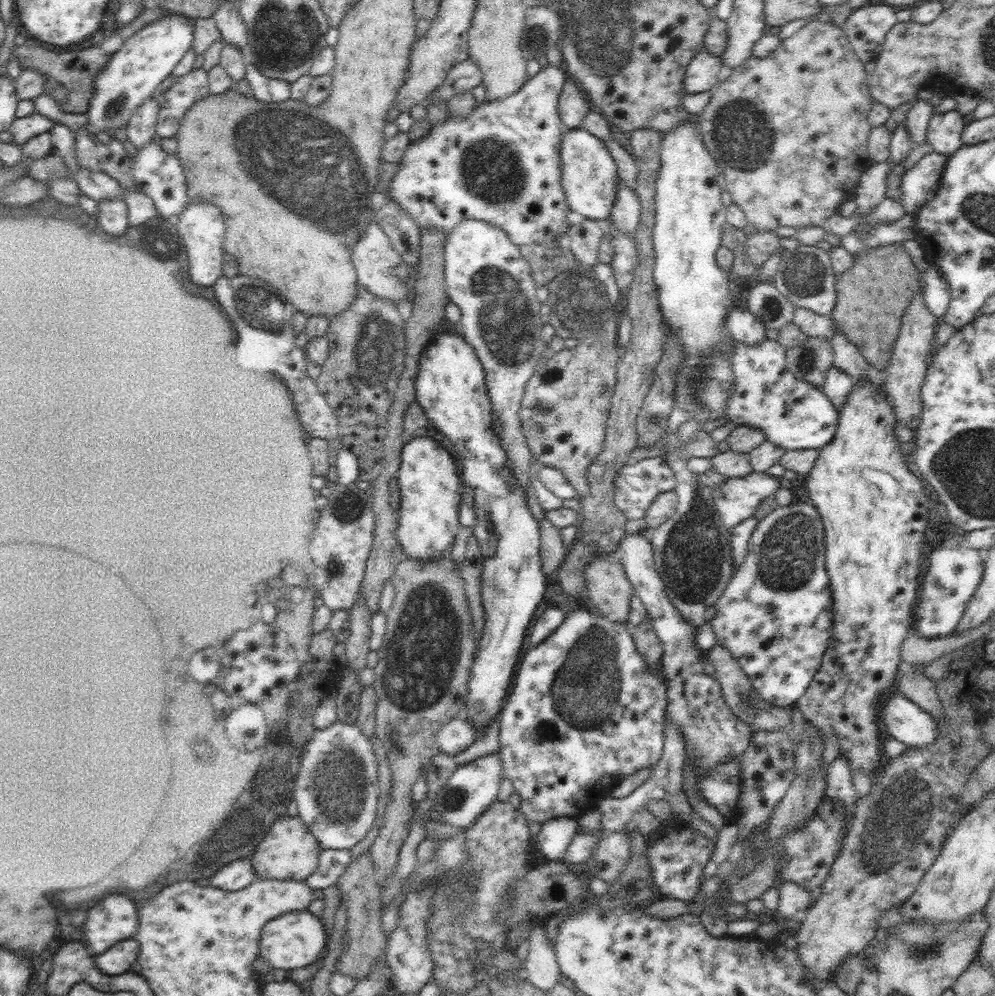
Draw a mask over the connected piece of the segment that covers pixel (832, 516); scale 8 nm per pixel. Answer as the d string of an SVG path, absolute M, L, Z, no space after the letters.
M868 378L859 379L850 391L842 410L840 410L838 427L834 438L826 446L819 449L818 458L812 470L807 474L809 477L808 482L806 482L806 488L808 488L810 495L810 503L817 508L823 522L823 528L825 529L825 564L833 598L833 635L822 655L817 673L812 677L812 682L804 691L804 694L795 702L794 707L797 706L805 721L811 722L817 728L817 731L821 732L819 737L821 740L824 740L824 744L827 736L831 734L837 736L840 756L846 757L852 772L864 771L871 778L874 778L880 771L884 760L881 750L882 739L878 735L878 723L876 722L878 704L880 704L880 696L884 694L884 690L890 688L890 685L896 682L903 667L901 644L915 622L913 610L915 610L914 605L918 602L919 598L918 574L920 574L920 554L922 554L922 546L924 546L924 530L928 526L928 512L930 512L930 500L924 493L921 476L910 472L906 468L904 460L902 460L902 454L905 455L905 453L900 451L901 442L894 435L897 421L893 408L894 406L890 399L885 395L883 385L876 389Z

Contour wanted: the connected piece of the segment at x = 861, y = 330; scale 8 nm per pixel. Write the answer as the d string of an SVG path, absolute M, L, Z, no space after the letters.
M896 243L894 252L882 254L879 259L856 253L855 263L852 265L852 268L840 275L835 275L834 286L837 298L831 317L835 322L835 326L846 334L850 343L856 345L858 351L860 351L868 363L879 371L886 370L894 344L898 339L904 311L906 311L915 294L923 293L921 276L916 266L913 265L913 261L903 247L896 245Z

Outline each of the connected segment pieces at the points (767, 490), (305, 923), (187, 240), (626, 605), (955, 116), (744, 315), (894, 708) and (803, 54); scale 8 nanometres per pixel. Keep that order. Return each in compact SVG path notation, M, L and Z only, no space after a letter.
M752 471L748 476L726 478L713 489L713 503L727 529L753 516L755 508L765 498L773 496L785 485L768 472Z
M308 909L284 913L270 919L260 931L258 955L262 956L273 968L284 970L299 969L312 964L324 954L326 935L324 925L319 917L312 915Z
M198 202L198 204L188 203L188 206L178 215L178 234L182 242L186 244L186 252L189 258L189 275L194 284L202 286L212 286L222 273L222 256L225 239L224 218L220 210L212 204Z
M601 550L583 568L589 601L606 618L629 623L633 586L622 564L614 563L612 550Z
M956 109L931 116L927 128L927 143L940 154L953 155L962 145L962 131L966 126L964 116Z
M734 306L734 309L728 313L724 324L738 344L762 345L766 341L767 328L750 313L748 307L743 310Z
M900 692L886 702L882 716L891 738L908 747L928 748L939 735L933 716Z
M813 17L791 37L782 39L773 53L764 58L752 56L746 59L744 64L732 69L731 76L710 90L710 100L698 118L699 134L706 150L712 155L720 171L724 173L727 189L733 202L746 215L747 222L750 222L758 231L764 229L775 231L779 226L791 226L802 230L811 225L821 225L827 218L839 213L840 205L855 195L860 175L869 168L871 163L867 144L873 126L869 123L867 116L872 110L873 96L869 89L868 73L864 65L852 48L842 26L839 27L833 22L822 22Z

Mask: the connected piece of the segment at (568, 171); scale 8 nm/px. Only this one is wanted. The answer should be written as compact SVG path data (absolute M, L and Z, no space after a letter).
M581 127L566 128L563 132L560 147L561 183L572 211L580 213L586 218L602 221L611 216L611 210L616 200L619 185L617 166L610 155L605 141L600 140Z

